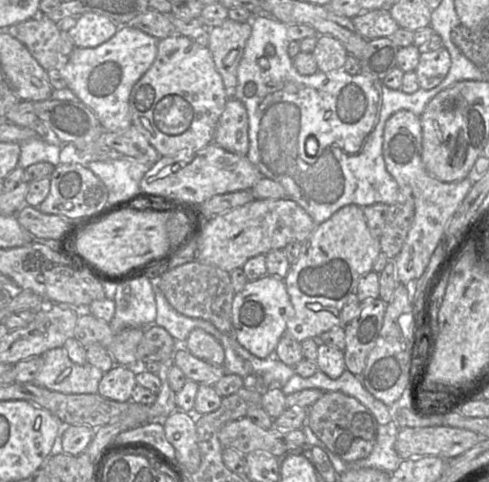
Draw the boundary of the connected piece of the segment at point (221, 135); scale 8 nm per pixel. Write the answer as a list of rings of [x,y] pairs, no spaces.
[[[229,98],[215,129],[213,143],[223,149],[247,156],[249,150],[249,119],[244,104]]]

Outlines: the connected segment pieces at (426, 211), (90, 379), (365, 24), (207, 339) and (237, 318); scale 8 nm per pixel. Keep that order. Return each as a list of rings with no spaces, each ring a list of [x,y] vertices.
[[[399,110],[386,121],[384,127],[383,157],[387,171],[398,183],[402,196],[412,196],[414,219],[399,254],[395,259],[396,281],[406,285],[412,279],[419,279],[424,273],[437,245],[443,239],[445,228],[472,187],[472,181],[465,178],[459,182],[443,182],[432,177],[426,170],[422,158],[422,126],[420,116],[409,110]]]
[[[88,362],[65,369],[56,380],[56,391],[63,394],[95,394],[104,372]]]
[[[375,9],[352,18],[357,31],[367,40],[390,37],[399,25],[388,10]]]
[[[201,328],[193,329],[184,344],[179,345],[185,347],[193,356],[211,364],[223,365],[225,361],[225,352],[222,344],[214,336],[205,332]]]
[[[265,275],[248,281],[242,291],[236,293],[232,302],[233,336],[238,343],[258,358],[267,358],[275,351],[281,337],[287,331],[287,321],[293,316],[293,305],[284,279]]]

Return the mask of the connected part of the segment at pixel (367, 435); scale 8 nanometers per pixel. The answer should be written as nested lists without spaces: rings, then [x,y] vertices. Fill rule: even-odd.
[[[325,392],[307,409],[306,424],[333,454],[345,462],[368,457],[377,439],[378,423],[374,415],[356,398],[342,392]]]

